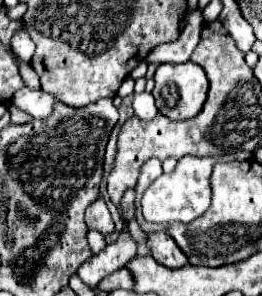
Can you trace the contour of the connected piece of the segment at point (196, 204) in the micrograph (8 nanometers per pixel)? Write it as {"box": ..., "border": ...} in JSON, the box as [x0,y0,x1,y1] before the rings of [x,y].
{"box":[142,152,246,222],"border":[[[236,152],[221,156],[220,158],[196,158],[196,156],[184,156],[176,170],[172,174],[162,174],[156,178],[150,188],[142,196],[142,212],[148,222],[192,222],[198,216],[202,216],[212,198],[212,188],[210,188],[210,174],[216,162],[227,162],[234,160],[246,160],[246,152]]]}

